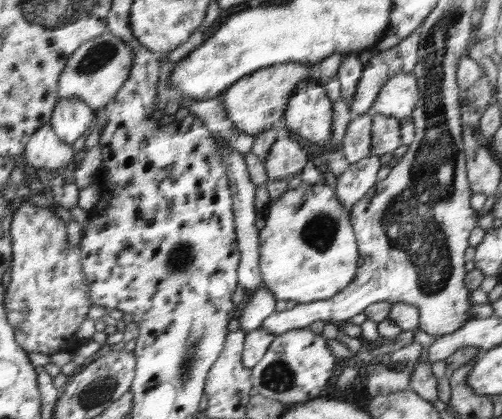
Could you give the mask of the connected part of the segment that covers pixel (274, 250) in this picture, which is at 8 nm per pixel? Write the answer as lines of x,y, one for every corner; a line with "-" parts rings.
301,182
295,189
270,199
266,224
258,232
261,280
276,300
308,303
336,296
358,274
359,246
348,210
336,198
334,188

